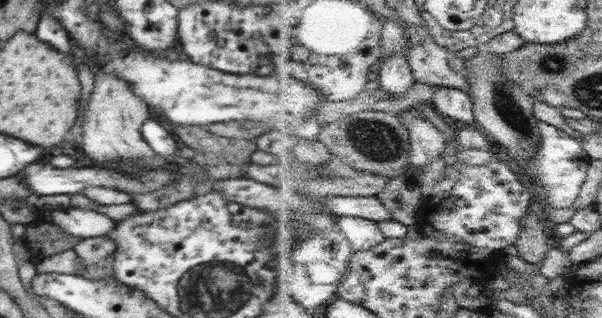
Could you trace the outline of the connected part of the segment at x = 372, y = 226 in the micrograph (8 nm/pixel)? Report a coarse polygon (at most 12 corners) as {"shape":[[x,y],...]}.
{"shape":[[356,216],[337,222],[356,252],[387,240],[379,222]]}

